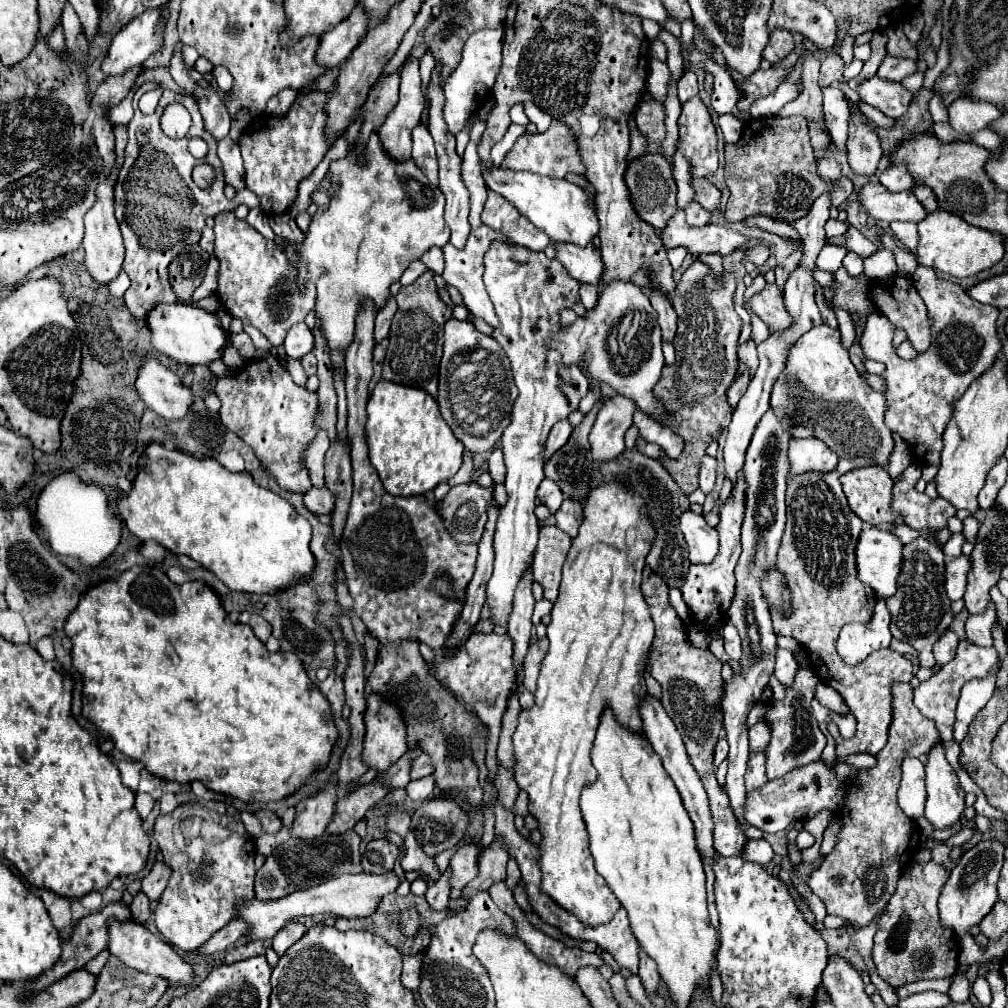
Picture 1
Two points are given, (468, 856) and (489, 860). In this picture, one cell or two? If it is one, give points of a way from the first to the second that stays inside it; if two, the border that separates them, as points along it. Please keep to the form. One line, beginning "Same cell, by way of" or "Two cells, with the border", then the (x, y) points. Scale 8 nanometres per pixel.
Two cells, with the border (462, 890), (470, 881), (473, 881), (478, 876), (478, 859), (483, 848)

